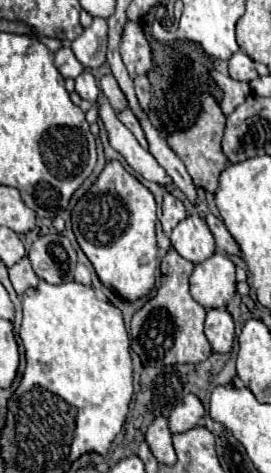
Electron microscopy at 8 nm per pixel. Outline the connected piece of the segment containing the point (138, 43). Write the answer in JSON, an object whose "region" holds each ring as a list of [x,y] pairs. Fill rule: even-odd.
{"region":[[[129,21],[125,25],[121,39],[121,57],[131,79],[137,75],[147,75],[153,69],[153,51],[139,23]]]}

